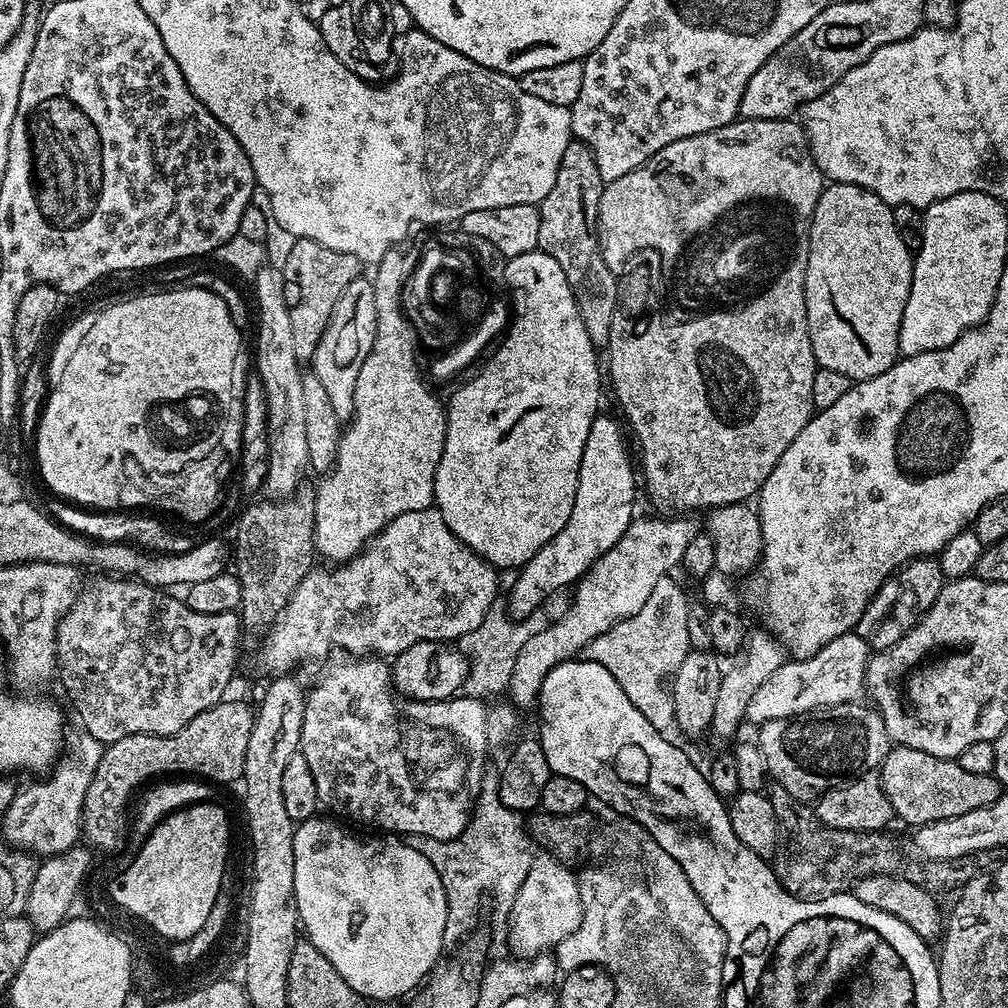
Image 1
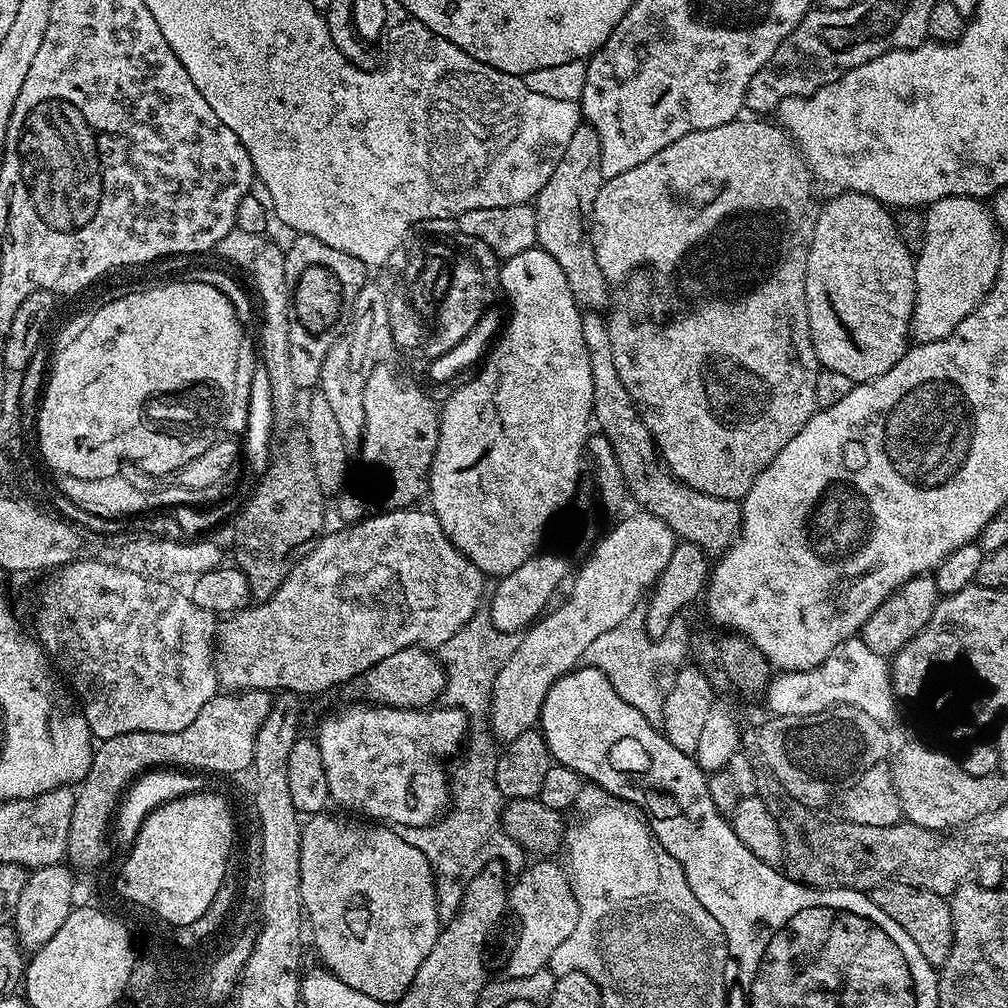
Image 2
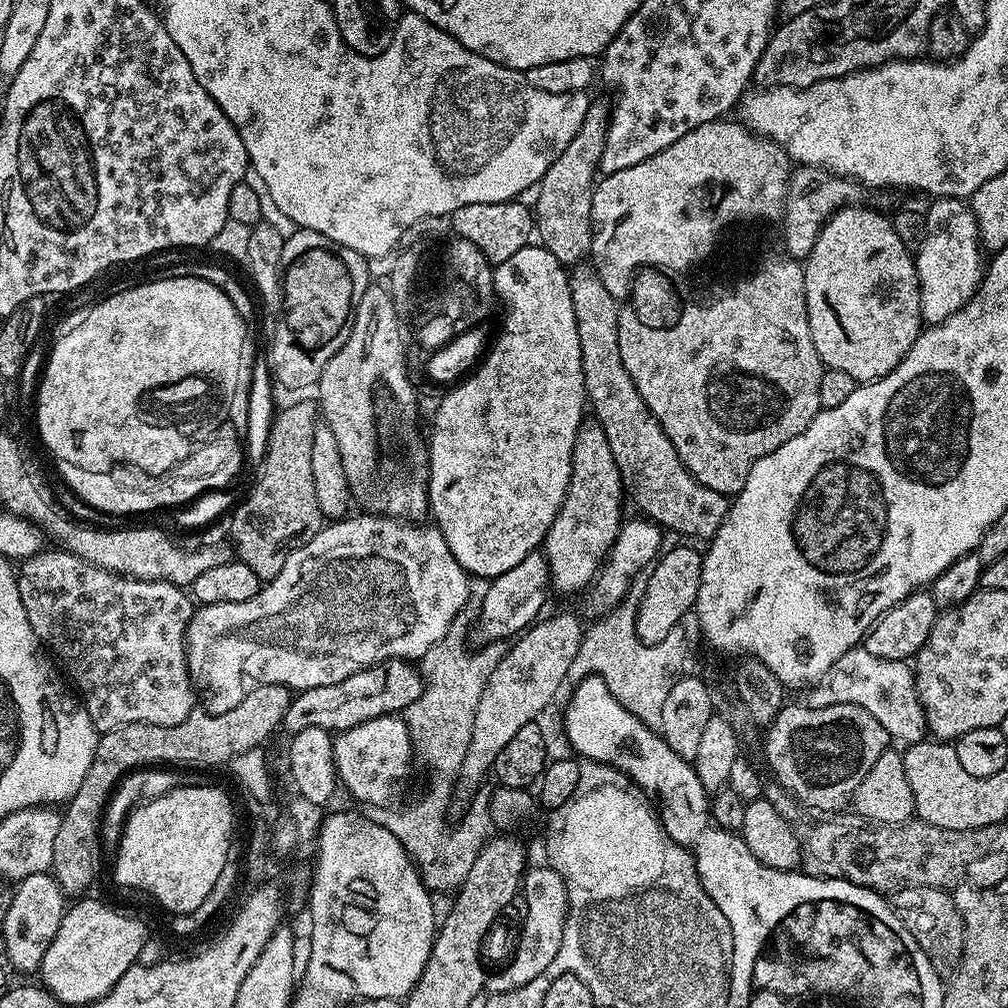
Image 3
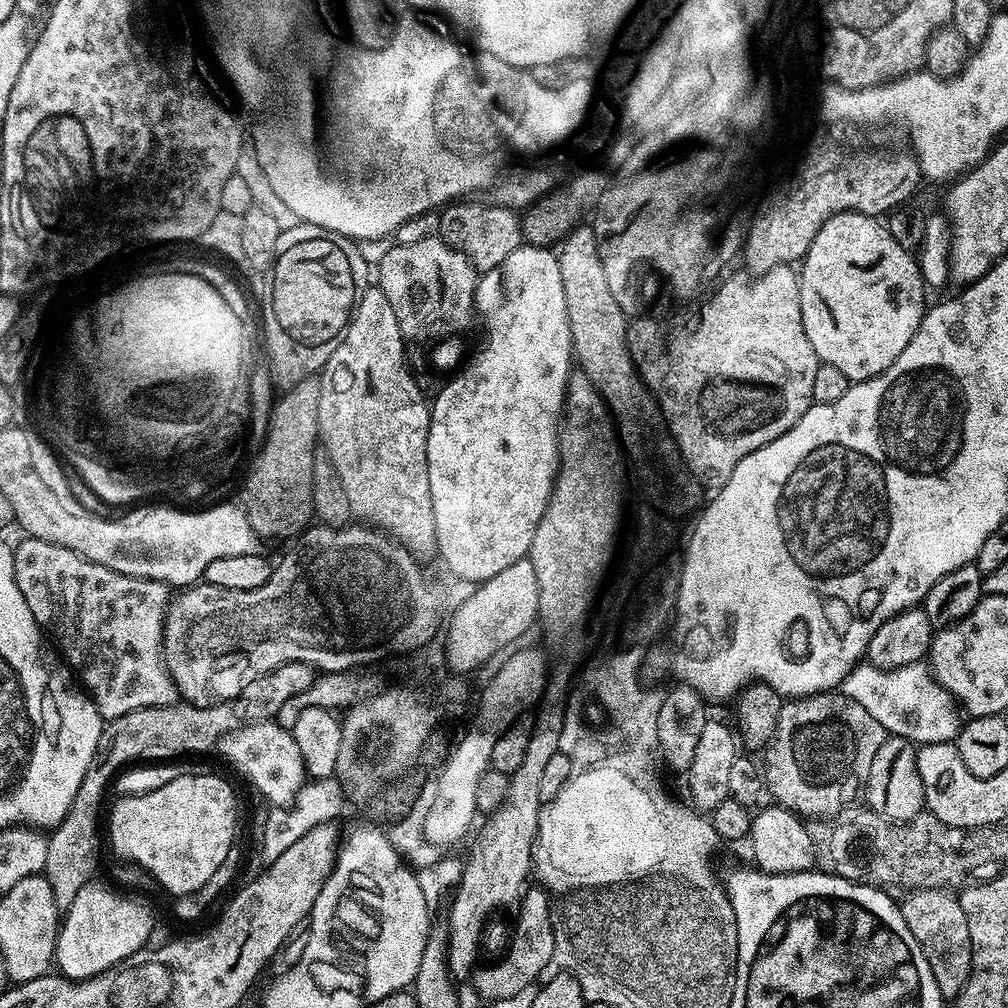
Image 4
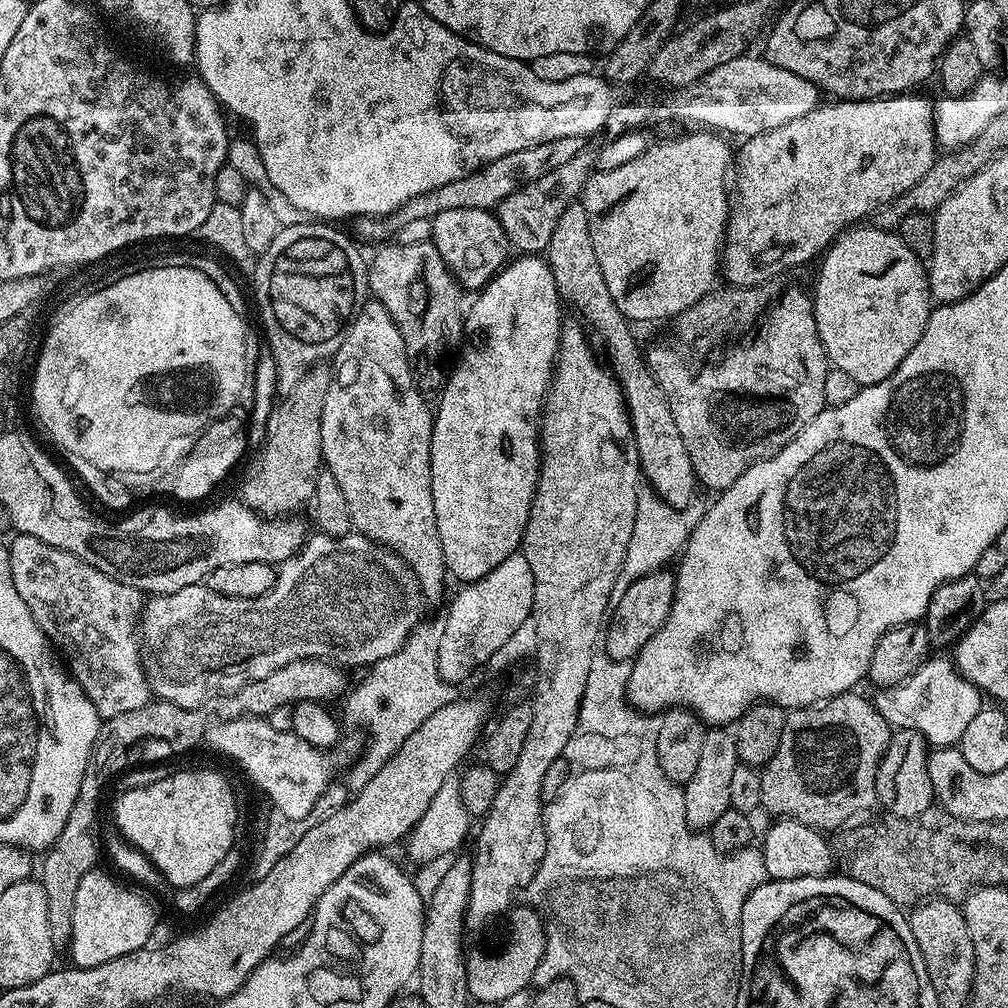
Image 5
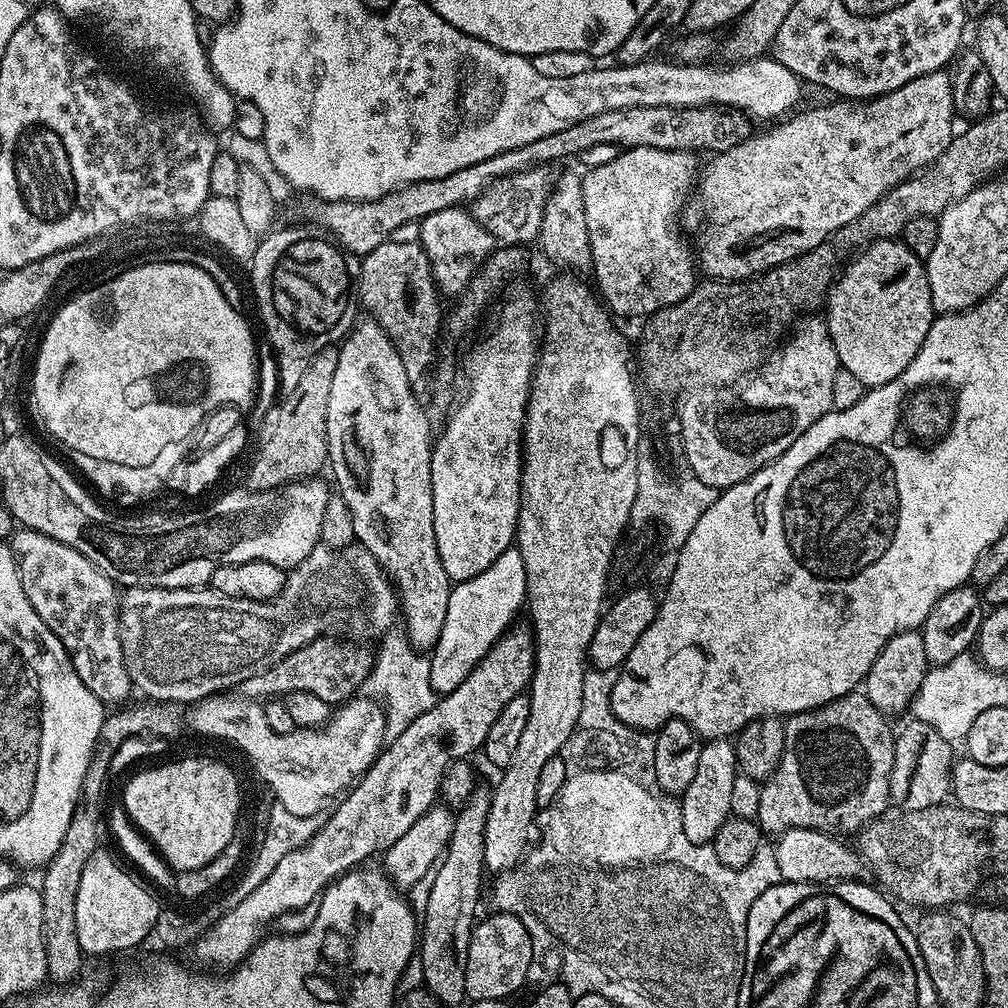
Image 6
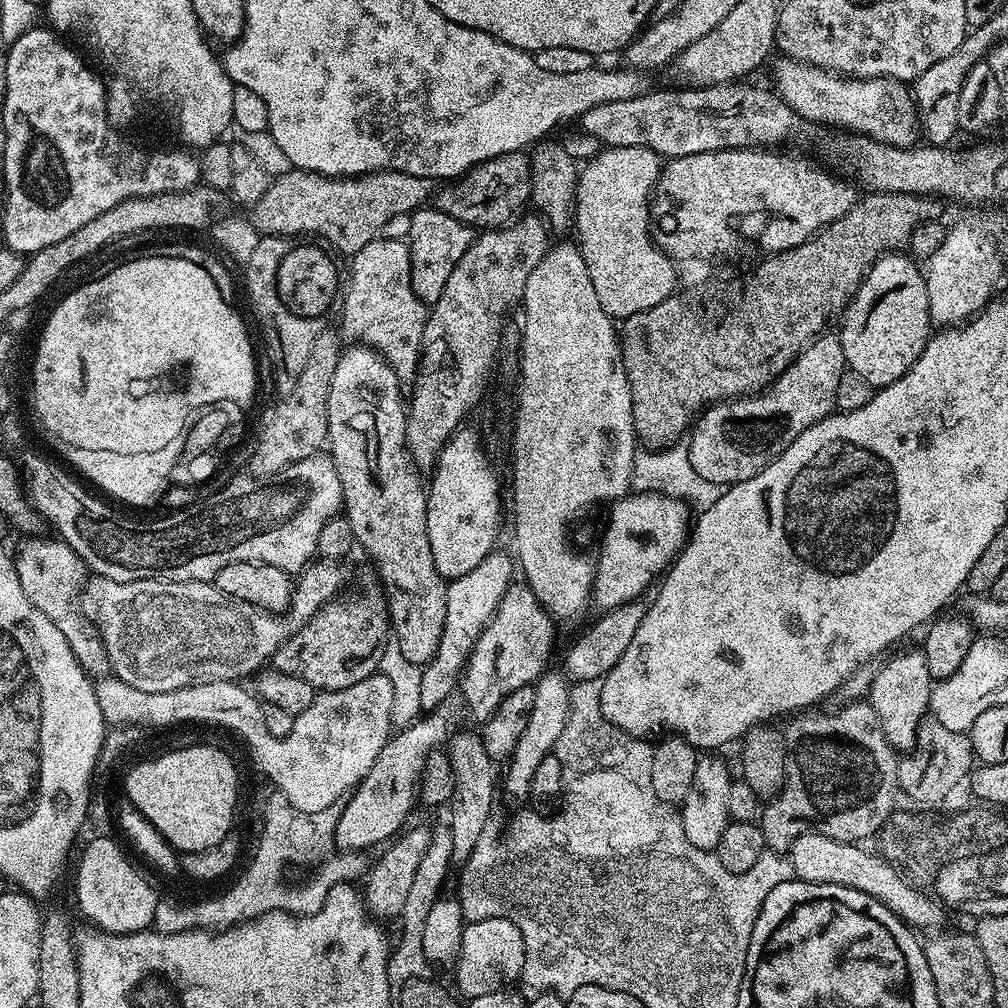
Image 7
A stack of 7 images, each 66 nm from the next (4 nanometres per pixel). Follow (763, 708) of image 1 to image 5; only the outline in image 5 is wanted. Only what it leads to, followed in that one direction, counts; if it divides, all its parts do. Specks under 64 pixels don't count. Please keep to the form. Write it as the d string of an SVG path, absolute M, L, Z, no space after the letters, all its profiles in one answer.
M925 660L921 668L914 670L899 684L881 687L877 691L880 693L876 698L874 696L877 711L893 729L916 732L932 746L959 745L962 730L970 726L970 718L974 718L974 714L978 714L982 707L980 689L965 680L955 667L945 660Z

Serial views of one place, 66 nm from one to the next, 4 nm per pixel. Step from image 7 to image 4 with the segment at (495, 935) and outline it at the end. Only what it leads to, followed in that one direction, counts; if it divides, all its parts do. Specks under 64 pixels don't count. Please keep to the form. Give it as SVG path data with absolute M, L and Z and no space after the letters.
M529 887L519 901L520 913L516 916L516 929L512 932L512 945L509 946L508 953L497 964L492 964L489 968L477 967L471 977L470 983L476 987L477 994L484 1000L512 1000L519 992L526 991L527 993L545 975L544 967L552 964L554 954L553 905L550 903L549 893L543 887L535 887Z

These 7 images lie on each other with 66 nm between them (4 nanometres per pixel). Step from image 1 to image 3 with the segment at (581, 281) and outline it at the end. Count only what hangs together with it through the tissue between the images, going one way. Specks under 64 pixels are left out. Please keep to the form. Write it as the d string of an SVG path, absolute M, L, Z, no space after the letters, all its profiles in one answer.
M588 107L582 126L578 126L578 134L574 134L570 146L554 158L534 192L534 228L538 240L540 236L539 243L565 266L583 261L580 259L587 257L591 250L592 189L598 180L602 150L606 150L609 119L607 111L596 112L595 107Z

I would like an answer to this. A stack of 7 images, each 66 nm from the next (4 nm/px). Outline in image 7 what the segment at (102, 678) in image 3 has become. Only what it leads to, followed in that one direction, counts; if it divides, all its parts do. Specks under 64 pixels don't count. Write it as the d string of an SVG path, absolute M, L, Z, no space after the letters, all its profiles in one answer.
M32 534L21 539L24 541L14 551L18 582L22 582L22 591L26 598L30 598L32 605L42 610L42 614L46 614L46 618L50 618L50 622L62 630L62 635L66 637L66 642L70 642L70 650L74 650L74 658L78 658L82 670L89 677L103 678L110 672L108 655L104 643L100 641L97 625L93 621L91 624L84 620L85 613L82 611L81 598L90 576L89 569L71 546L59 538L51 539L47 540L44 534Z

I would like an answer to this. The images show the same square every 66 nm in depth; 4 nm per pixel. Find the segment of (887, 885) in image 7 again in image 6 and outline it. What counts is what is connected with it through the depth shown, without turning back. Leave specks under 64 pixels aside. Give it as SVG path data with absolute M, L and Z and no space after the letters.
M791 828L775 841L778 869L781 881L790 884L826 884L842 880L859 881L865 875L866 865L855 847L843 844L831 832L819 832L813 828Z

